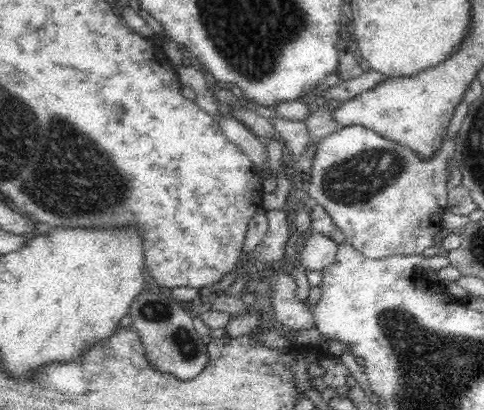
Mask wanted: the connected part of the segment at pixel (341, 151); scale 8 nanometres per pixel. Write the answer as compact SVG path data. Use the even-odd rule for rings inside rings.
M352 125L340 127L336 132L330 133L330 136L323 138L317 145L311 165L311 178L309 183L309 195L320 205L324 211L332 217L332 221L337 228L344 234L345 241L353 246L357 252L360 252L364 257L369 257L371 260L386 260L392 256L414 256L414 254L423 253L429 249L436 240L436 235L443 230L443 216L447 211L447 188L446 188L446 160L452 158L456 149L456 142L459 139L459 133L450 137L448 141L441 143L441 147L433 154L430 159L419 158L410 148L400 146L392 140L388 140L380 136L377 132L364 128L360 125Z

